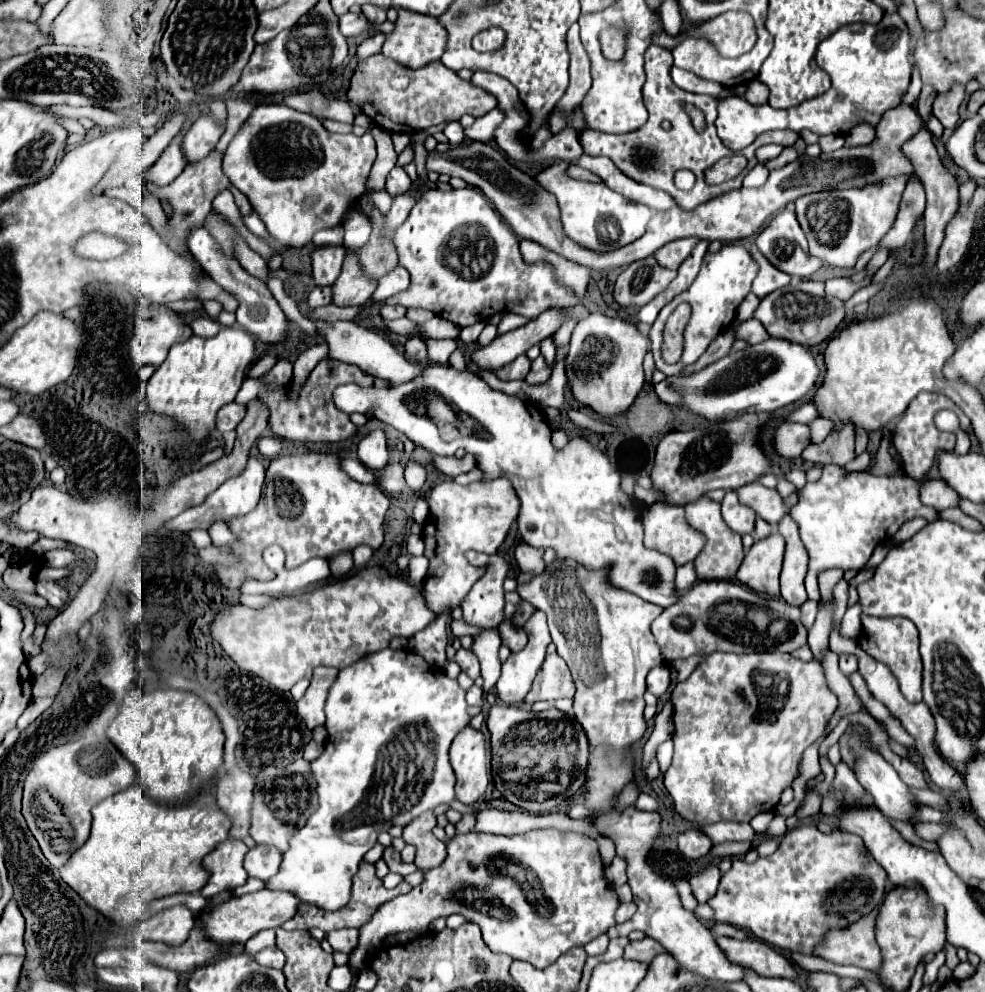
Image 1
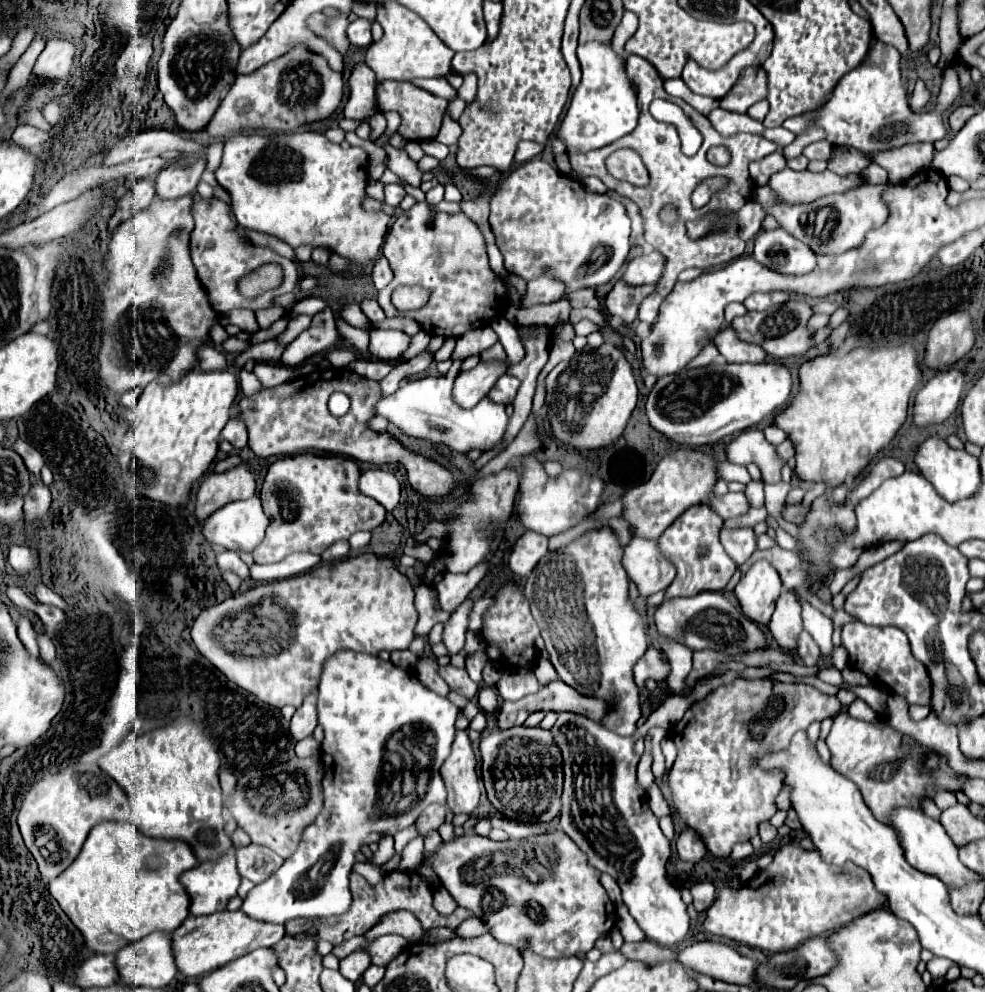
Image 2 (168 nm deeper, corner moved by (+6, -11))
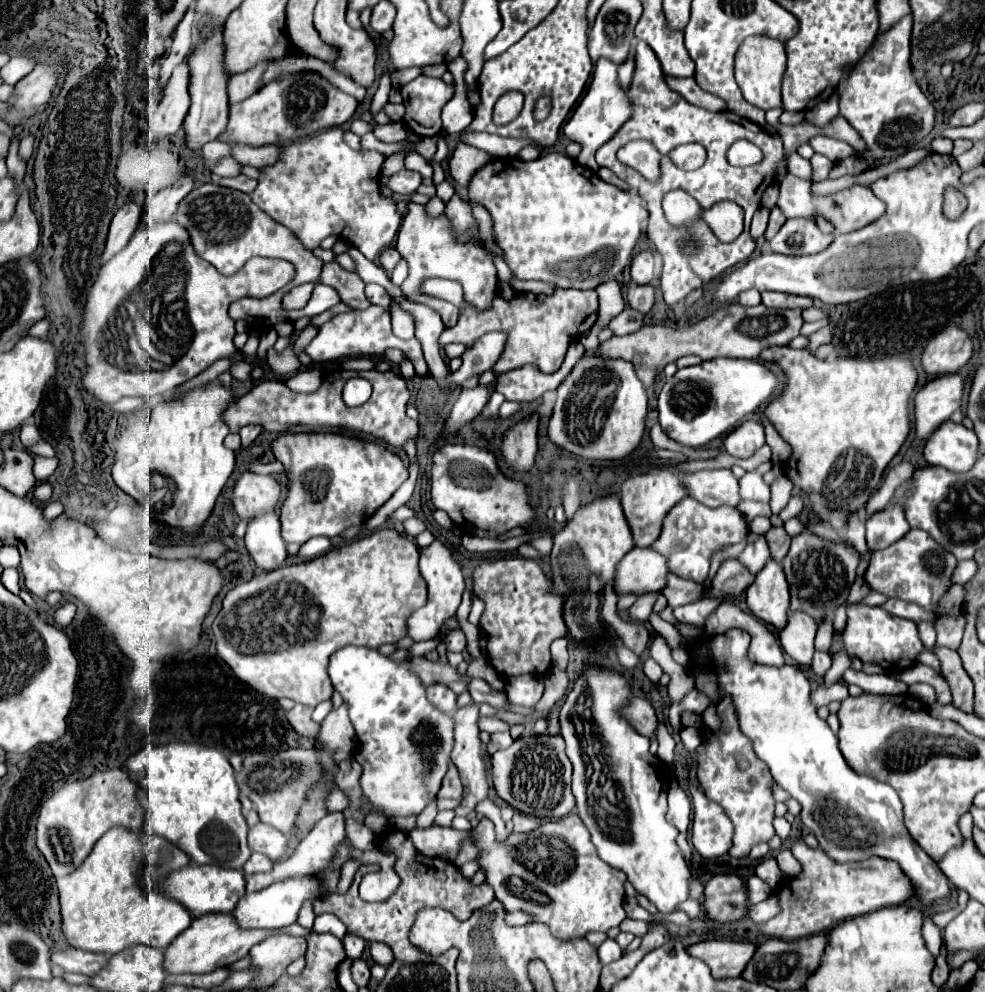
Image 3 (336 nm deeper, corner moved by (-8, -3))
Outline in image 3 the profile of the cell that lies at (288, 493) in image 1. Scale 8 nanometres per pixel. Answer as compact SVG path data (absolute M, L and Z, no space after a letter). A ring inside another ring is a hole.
M280 434L274 442L270 442L272 454L278 462L284 464L288 474L288 496L280 510L282 522L282 538L286 544L304 544L314 536L334 538L342 534L348 526L366 522L408 478L408 470L402 464L400 456L378 442L350 438L342 434Z

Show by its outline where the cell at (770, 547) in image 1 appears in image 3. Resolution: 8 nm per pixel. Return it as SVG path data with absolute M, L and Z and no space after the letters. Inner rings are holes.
M770 560L748 586L748 608L760 620L782 630L788 624L790 588L782 564Z

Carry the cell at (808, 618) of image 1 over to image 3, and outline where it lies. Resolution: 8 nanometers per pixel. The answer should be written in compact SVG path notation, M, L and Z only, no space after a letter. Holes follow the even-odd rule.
M816 652L814 660L812 660L812 670L816 676L822 678L826 674L826 670L830 668L830 664L832 664L832 658L826 652Z

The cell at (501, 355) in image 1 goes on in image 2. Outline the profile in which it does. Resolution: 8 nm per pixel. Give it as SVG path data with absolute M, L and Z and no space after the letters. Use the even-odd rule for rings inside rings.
M486 360L476 368L460 372L454 382L454 400L464 408L472 408L482 400L500 376L508 370L508 360Z

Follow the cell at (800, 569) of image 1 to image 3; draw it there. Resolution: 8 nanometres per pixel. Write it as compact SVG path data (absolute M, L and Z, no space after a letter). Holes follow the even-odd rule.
M794 612L788 616L788 626L780 630L780 644L784 652L796 660L800 666L810 666L812 654L814 654L814 636L816 636L818 624L804 616L802 612Z

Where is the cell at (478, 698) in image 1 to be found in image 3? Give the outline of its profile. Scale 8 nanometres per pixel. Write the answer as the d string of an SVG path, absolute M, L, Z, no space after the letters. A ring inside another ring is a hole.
M494 733L487 744L487 752L492 755L500 749L505 749L513 743L510 733Z

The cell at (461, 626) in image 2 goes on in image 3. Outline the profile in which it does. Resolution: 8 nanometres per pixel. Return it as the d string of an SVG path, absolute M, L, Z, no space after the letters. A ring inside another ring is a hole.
M462 630L450 632L450 634L444 638L444 644L446 644L446 650L448 650L448 652L464 652L464 650L466 650L464 632L462 632Z

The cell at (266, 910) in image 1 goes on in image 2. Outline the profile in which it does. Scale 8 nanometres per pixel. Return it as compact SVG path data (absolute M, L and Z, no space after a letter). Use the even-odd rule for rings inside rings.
M214 912L208 916L188 916L180 928L174 930L174 956L178 956L178 970L186 976L204 976L256 948L268 948L282 940L284 928L280 924L254 920L248 914L236 912Z

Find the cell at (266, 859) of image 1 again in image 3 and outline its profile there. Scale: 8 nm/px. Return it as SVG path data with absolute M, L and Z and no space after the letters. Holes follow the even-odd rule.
M258 822L248 832L248 846L252 852L266 854L274 862L286 854L286 836L270 824Z

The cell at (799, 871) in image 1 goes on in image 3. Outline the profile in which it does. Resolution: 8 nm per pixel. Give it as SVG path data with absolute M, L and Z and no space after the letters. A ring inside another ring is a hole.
M802 840L792 846L792 854L800 862L802 871L792 880L790 890L780 890L782 912L770 922L758 926L768 936L796 940L828 932L840 920L862 916L884 906L898 906L914 896L912 882L892 860L874 856L866 862L836 864L834 860L828 860L820 848L808 848Z

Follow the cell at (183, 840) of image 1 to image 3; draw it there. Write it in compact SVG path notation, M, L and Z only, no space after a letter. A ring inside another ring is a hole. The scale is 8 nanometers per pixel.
M126 828L108 830L92 848L90 856L68 876L56 880L60 894L62 934L70 946L98 954L118 954L124 948L146 944L166 948L192 922L192 916L180 904L152 892L146 894L138 884L138 872L148 868L154 878L168 870L190 864L190 858L160 836L148 832L130 832Z

